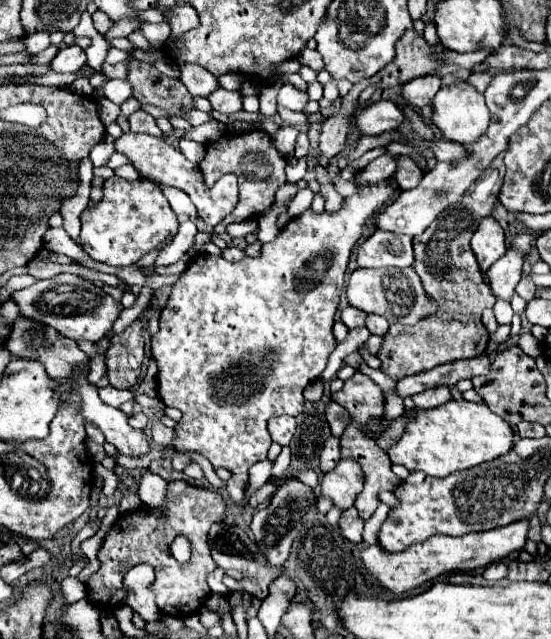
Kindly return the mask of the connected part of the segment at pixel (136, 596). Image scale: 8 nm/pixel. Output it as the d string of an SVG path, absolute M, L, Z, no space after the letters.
M138 564L124 576L124 584L130 586L126 604L136 614L140 614L144 622L156 622L162 616L162 612L154 602L154 592L150 588L152 582L154 582L154 568L150 568L148 564Z

